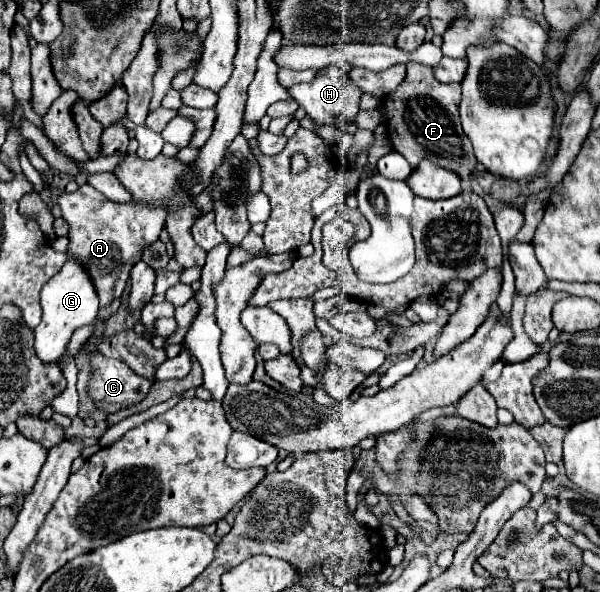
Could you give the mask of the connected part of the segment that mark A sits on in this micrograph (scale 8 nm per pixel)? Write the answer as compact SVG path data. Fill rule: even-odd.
M91 185L79 187L75 193L63 193L57 199L61 215L69 225L67 253L73 255L91 275L93 287L97 287L99 305L105 307L113 299L121 297L131 267L141 259L145 247L157 241L165 227L167 211L163 207L151 209L139 203L113 203Z

